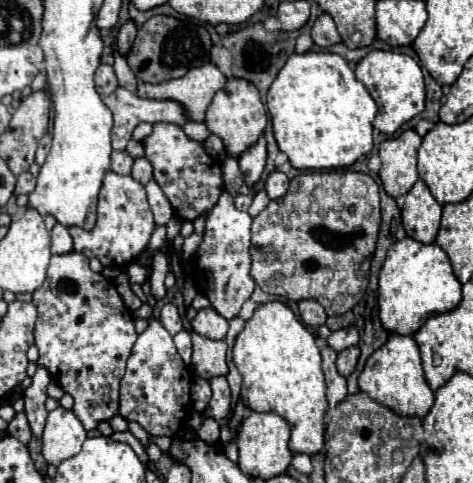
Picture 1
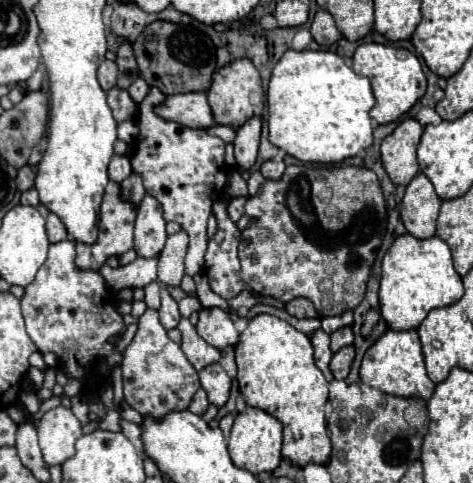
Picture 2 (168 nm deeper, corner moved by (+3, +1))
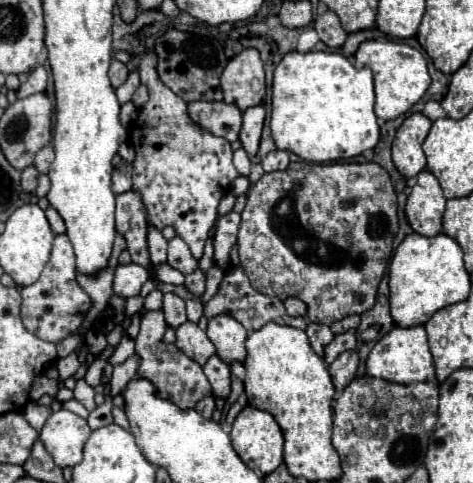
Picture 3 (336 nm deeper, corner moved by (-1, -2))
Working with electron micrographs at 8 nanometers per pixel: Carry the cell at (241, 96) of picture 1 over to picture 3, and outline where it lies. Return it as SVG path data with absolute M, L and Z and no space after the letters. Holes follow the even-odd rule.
M245 49L227 63L221 75L221 91L223 101L235 103L239 111L261 105L265 97L265 75L257 49Z

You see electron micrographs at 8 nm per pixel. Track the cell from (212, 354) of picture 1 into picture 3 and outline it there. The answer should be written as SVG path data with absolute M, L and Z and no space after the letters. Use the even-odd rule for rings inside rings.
M183 323L177 331L177 341L175 345L191 359L195 359L199 365L205 365L207 359L211 355L215 355L215 347L213 343L209 341L209 337L205 335L205 331L201 331L197 327L197 323Z

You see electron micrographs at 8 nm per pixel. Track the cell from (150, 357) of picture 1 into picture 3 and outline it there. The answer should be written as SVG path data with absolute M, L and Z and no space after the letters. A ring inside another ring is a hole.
M151 311L141 317L141 331L135 339L135 353L141 357L137 377L151 381L161 399L167 399L183 409L193 409L199 399L211 395L211 385L199 363L189 359L175 345L163 343L165 331L167 331L167 323L165 323L165 315L161 311Z

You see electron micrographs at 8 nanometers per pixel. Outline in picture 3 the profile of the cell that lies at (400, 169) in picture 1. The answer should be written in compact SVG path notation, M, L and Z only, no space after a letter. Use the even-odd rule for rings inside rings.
M411 113L397 129L391 153L397 171L407 179L425 169L425 155L421 145L427 139L429 129L431 121L423 113Z

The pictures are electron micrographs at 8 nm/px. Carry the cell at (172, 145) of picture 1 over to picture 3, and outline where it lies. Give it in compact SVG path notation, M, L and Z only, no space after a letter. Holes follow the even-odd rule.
M151 51L139 63L141 83L149 89L149 101L139 109L137 123L131 131L131 145L137 153L133 161L133 191L143 197L149 223L157 229L171 225L199 261L207 233L217 217L217 205L239 173L231 161L233 149L229 141L211 135L191 121L187 103L159 81L155 59Z

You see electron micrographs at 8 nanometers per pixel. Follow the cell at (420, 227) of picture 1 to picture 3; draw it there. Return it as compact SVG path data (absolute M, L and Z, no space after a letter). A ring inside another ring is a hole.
M421 171L405 205L411 229L425 237L441 233L445 201L447 199L441 195L439 181L429 171Z

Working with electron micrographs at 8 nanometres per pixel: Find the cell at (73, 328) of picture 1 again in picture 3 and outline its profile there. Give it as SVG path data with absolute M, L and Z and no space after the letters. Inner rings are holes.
M67 235L55 237L51 259L45 265L41 277L33 285L23 287L21 295L23 295L21 319L27 331L31 331L35 337L49 343L59 343L71 333L77 333L81 329L81 323L87 311L91 309L93 301L75 281L75 255L73 255L73 247Z

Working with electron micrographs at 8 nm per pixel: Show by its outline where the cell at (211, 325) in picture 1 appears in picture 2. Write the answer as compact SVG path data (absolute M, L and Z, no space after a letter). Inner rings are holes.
M221 308L201 310L199 322L197 322L197 332L207 344L211 344L217 350L235 346L239 342L239 332L235 330L233 320Z

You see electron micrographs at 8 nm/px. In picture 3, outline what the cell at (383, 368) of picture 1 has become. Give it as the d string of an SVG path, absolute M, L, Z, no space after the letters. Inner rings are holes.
M393 327L383 339L377 341L377 345L371 349L367 357L367 375L369 377L379 377L389 383L399 383L399 385L411 385L411 383L435 383L435 367L433 367L433 357L427 345L427 335L425 327Z

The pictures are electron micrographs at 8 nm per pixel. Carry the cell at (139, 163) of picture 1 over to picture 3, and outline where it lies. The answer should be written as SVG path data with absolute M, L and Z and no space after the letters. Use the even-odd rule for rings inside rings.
M125 191L115 197L115 221L119 233L127 241L127 251L133 263L149 267L147 253L147 209L143 207L143 199L139 199L137 191Z

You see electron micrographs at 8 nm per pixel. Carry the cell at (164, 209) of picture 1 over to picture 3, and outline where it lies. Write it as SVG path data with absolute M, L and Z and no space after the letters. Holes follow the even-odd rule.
M149 227L147 245L149 245L151 263L153 263L153 265L165 263L165 259L167 259L167 239L161 235L161 231L159 231L157 227Z

